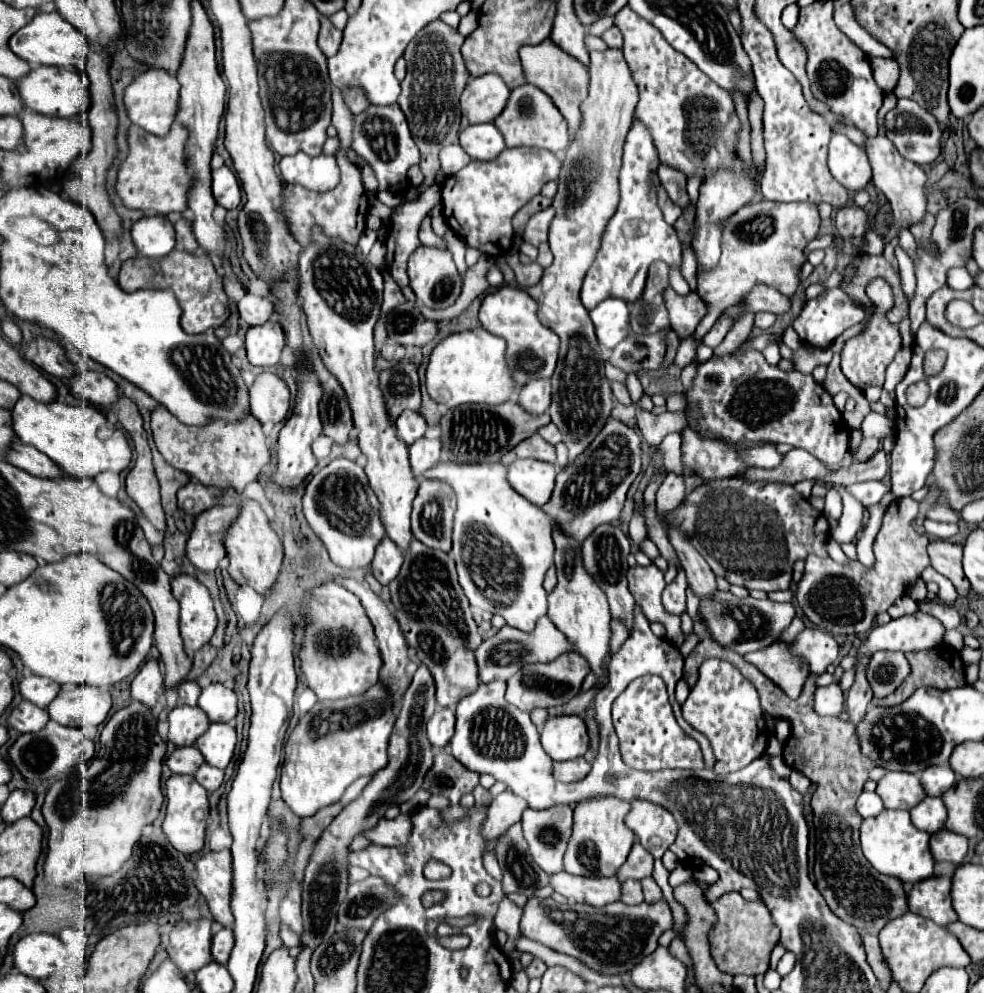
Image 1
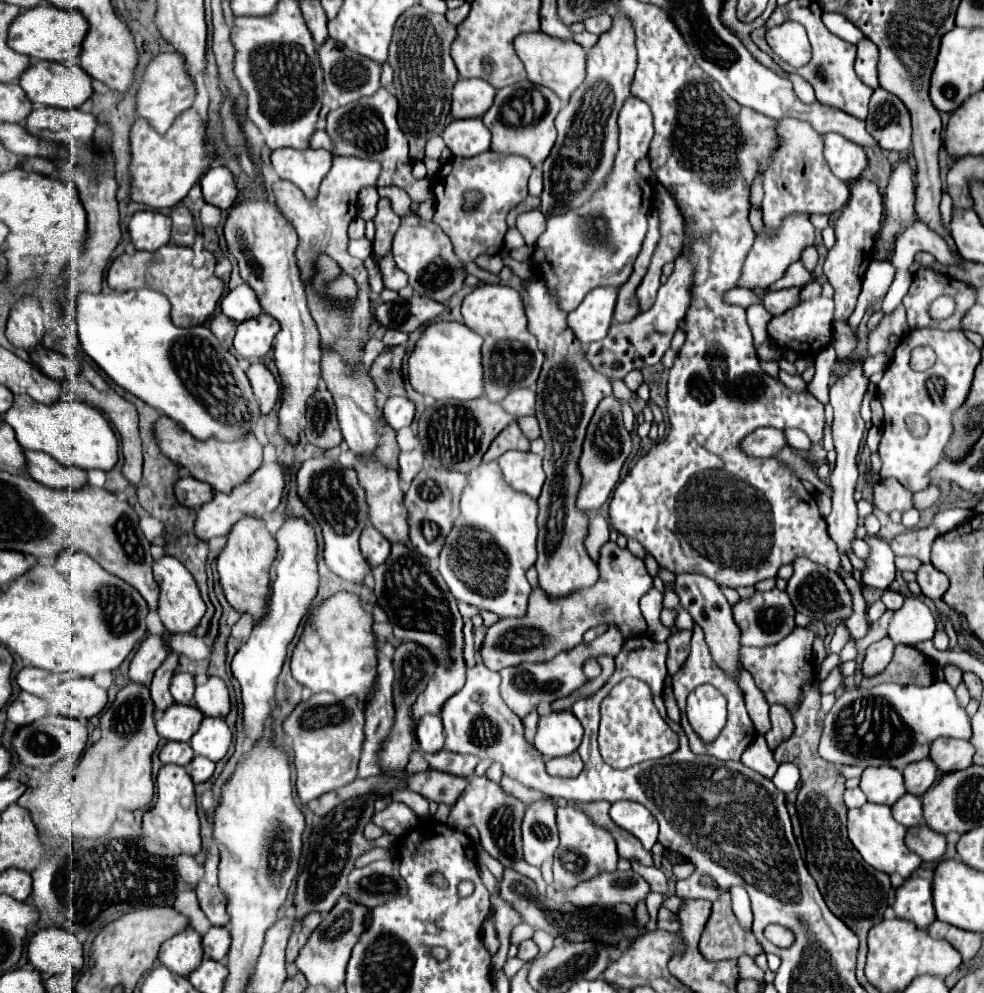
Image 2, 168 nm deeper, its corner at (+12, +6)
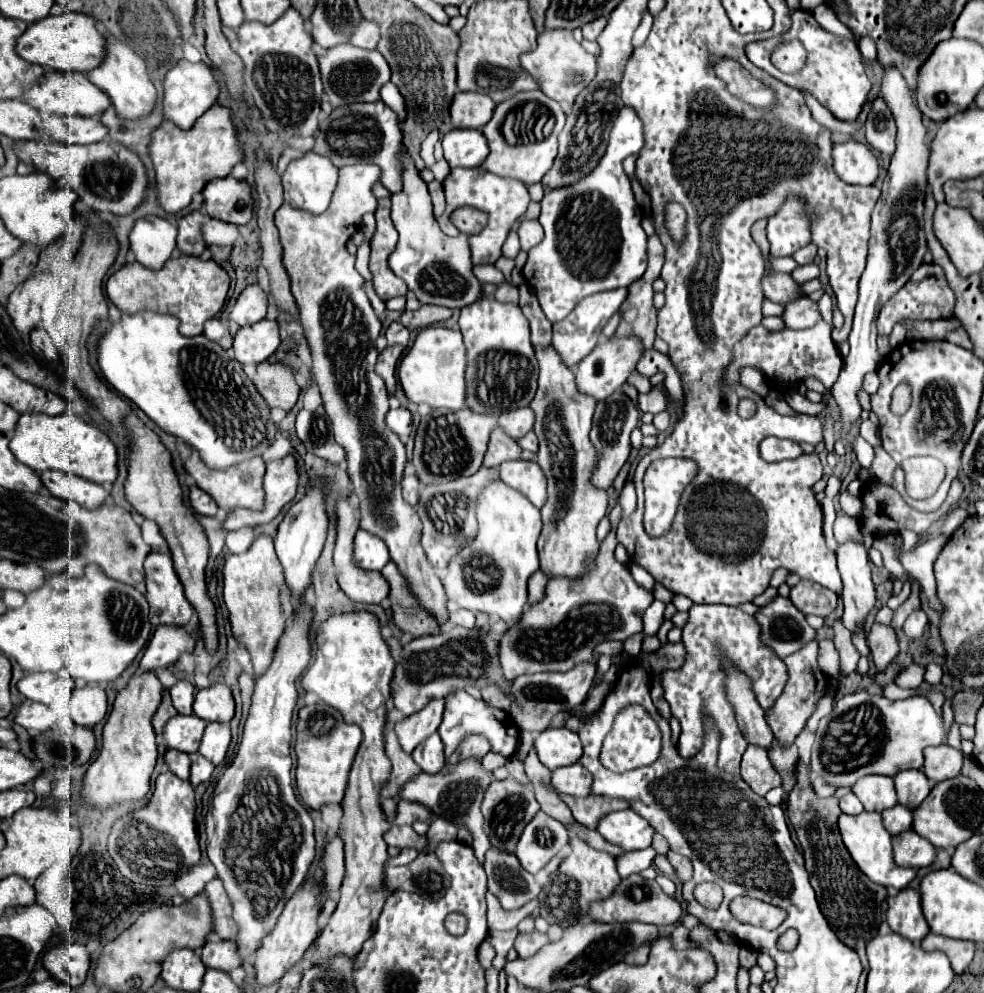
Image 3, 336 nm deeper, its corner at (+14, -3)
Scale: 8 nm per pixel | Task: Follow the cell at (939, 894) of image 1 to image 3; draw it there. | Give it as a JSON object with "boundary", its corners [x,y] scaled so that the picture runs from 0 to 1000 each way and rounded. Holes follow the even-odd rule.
{"boundary":[[[921,893],[911,903],[902,903],[900,927],[909,940],[925,948],[937,948],[945,940],[933,901],[931,895]]]}

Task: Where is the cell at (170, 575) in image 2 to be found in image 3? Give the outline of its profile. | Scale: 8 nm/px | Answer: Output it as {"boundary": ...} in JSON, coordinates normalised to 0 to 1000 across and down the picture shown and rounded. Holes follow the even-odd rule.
{"boundary":[[[152,557],[146,567],[148,573],[148,603],[152,609],[152,625],[161,629],[187,631],[197,613],[193,611],[185,587],[175,571],[171,557]]]}

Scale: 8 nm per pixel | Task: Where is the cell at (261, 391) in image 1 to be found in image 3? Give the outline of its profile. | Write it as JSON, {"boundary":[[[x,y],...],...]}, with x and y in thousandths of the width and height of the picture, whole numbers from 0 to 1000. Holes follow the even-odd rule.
{"boundary":[[[268,364],[262,368],[262,374],[256,384],[276,412],[285,410],[289,414],[295,414],[303,404],[305,388],[301,386],[299,372],[293,368]]]}

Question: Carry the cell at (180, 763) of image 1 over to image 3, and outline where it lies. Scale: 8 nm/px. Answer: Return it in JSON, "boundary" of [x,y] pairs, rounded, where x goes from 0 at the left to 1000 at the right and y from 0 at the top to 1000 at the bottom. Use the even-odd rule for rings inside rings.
{"boundary":[[[171,754],[169,760],[167,760],[167,764],[169,764],[171,774],[177,780],[181,780],[183,784],[191,784],[193,782],[193,762],[189,758],[179,756],[179,754]]]}

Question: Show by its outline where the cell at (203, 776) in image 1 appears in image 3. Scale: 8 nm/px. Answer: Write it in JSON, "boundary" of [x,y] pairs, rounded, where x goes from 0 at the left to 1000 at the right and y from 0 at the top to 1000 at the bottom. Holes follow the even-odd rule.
{"boundary":[[[203,758],[195,760],[195,780],[193,780],[193,789],[197,793],[203,791],[205,787],[211,787],[213,780],[215,780],[215,776],[217,776],[217,770],[211,764],[207,764]]]}

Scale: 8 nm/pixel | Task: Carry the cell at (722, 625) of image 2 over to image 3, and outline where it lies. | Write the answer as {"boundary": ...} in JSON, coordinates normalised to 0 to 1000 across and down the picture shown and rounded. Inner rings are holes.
{"boundary":[[[746,674],[740,678],[740,704],[748,714],[748,724],[756,744],[762,750],[783,754],[787,746],[787,738],[778,728],[776,714],[772,714],[764,698],[764,692],[760,690],[760,684]]]}

